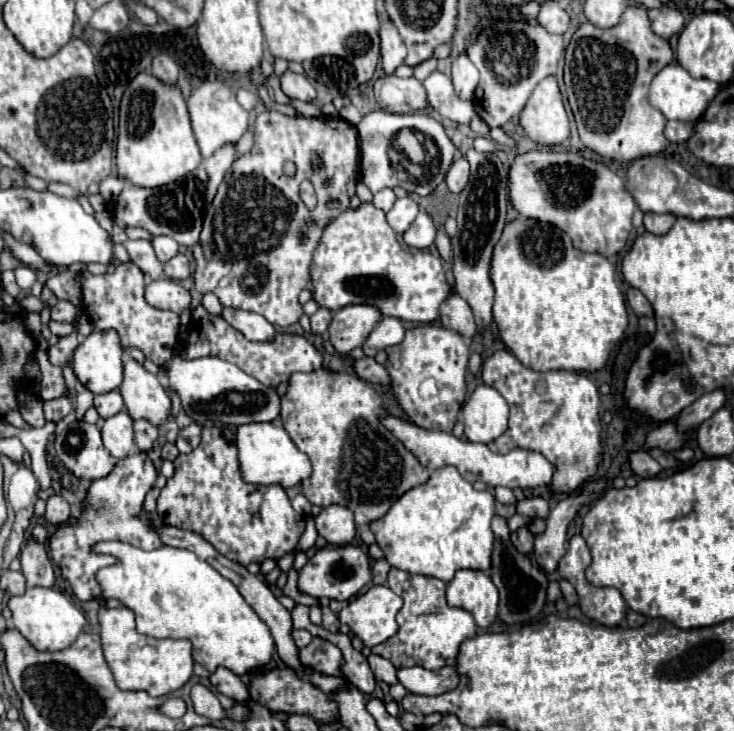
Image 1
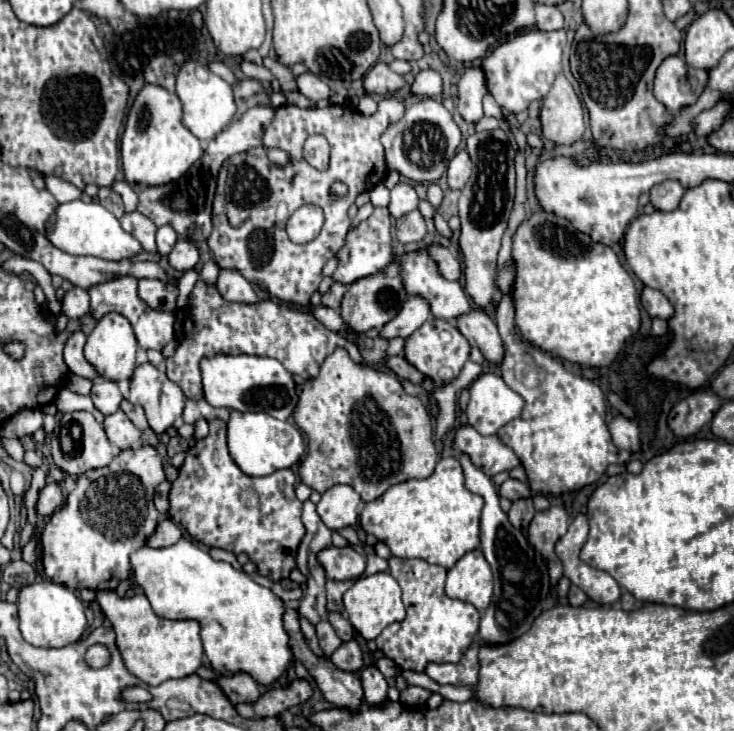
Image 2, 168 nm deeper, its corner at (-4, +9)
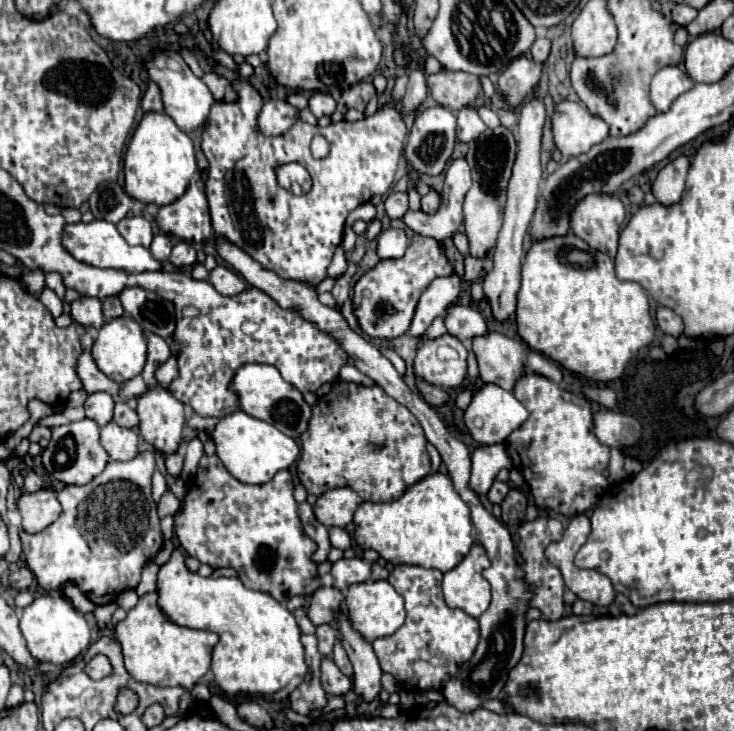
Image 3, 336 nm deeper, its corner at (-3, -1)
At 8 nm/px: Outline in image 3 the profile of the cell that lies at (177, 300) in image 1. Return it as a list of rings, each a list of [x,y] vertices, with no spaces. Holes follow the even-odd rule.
[[[139,286],[125,288],[121,294],[121,304],[125,312],[141,324],[145,330],[169,338],[175,330],[175,306],[169,300],[163,300],[155,292],[143,290]]]

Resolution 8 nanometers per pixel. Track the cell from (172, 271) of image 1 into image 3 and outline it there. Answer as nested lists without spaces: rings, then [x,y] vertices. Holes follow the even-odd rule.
[[[179,242],[179,244],[173,248],[169,262],[171,262],[173,266],[177,266],[177,268],[181,268],[181,266],[193,266],[193,264],[197,262],[197,258],[195,258],[195,248],[193,248],[191,244],[187,244],[187,242]]]

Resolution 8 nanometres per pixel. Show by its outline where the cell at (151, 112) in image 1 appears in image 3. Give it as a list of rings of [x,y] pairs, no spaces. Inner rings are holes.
[[[145,112],[127,146],[123,172],[125,192],[131,198],[143,204],[171,204],[183,196],[191,178],[197,174],[193,142],[165,112]]]

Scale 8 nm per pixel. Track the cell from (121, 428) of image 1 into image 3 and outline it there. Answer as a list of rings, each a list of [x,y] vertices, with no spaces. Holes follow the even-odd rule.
[[[109,422],[107,426],[101,428],[101,446],[107,450],[111,460],[133,460],[139,450],[137,450],[137,434],[129,428],[119,426],[117,422]]]

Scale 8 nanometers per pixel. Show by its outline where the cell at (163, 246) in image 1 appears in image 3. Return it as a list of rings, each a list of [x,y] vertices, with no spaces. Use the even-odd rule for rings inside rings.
[[[157,234],[155,238],[153,238],[153,244],[151,244],[151,254],[155,256],[155,260],[159,260],[159,262],[163,262],[163,260],[167,260],[169,256],[171,256],[171,240],[165,236],[165,234]]]

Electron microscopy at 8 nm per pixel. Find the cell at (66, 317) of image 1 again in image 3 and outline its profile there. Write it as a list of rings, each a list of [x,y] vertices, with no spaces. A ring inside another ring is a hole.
[[[81,296],[71,304],[71,318],[77,324],[83,326],[103,326],[103,312],[101,312],[101,300],[99,298],[89,298]]]

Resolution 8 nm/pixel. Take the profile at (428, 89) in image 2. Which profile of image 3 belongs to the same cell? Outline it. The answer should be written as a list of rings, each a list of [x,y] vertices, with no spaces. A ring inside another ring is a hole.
[[[235,80],[233,84],[239,92],[237,104],[217,102],[211,108],[209,122],[203,128],[203,140],[201,140],[203,154],[209,162],[205,190],[211,210],[213,236],[223,236],[223,240],[231,240],[231,244],[239,244],[239,248],[243,248],[249,256],[255,256],[255,260],[259,260],[263,268],[271,268],[277,276],[283,276],[287,280],[307,280],[307,284],[317,286],[327,278],[327,268],[333,260],[335,248],[343,240],[343,226],[349,212],[369,202],[375,194],[385,194],[391,188],[405,142],[405,138],[399,138],[399,126],[403,128],[405,122],[399,110],[385,104],[373,116],[363,118],[359,122],[343,120],[321,128],[297,120],[291,126],[291,130],[287,130],[285,134],[267,138],[255,130],[255,120],[261,108],[261,96],[251,84],[243,80]],[[317,134],[325,136],[331,144],[329,156],[321,160],[315,160],[309,148],[313,136]],[[285,162],[299,162],[309,170],[313,178],[313,186],[307,194],[295,196],[293,192],[277,184],[275,168]]]

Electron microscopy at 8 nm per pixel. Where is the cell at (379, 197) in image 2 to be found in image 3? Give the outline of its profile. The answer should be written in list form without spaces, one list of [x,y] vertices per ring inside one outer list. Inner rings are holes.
[[[365,202],[365,204],[361,204],[359,208],[355,208],[351,214],[349,214],[349,218],[347,218],[347,224],[353,224],[355,220],[365,220],[365,222],[371,222],[373,218],[375,218],[375,214],[377,214],[377,210],[375,210],[375,206],[371,204],[371,202]]]

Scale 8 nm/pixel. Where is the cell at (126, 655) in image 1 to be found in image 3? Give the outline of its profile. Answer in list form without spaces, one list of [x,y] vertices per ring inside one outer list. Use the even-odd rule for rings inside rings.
[[[157,592],[139,598],[137,606],[127,612],[127,618],[115,626],[115,638],[123,648],[127,672],[145,684],[181,686],[193,690],[197,680],[209,670],[211,646],[219,640],[217,634],[191,630],[169,622],[157,608]]]

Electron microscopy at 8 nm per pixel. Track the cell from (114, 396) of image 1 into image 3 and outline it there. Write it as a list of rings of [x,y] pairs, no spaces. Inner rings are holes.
[[[95,392],[95,394],[89,394],[89,398],[85,400],[85,414],[87,418],[95,420],[99,426],[105,426],[113,420],[113,406],[115,406],[115,400],[111,394]]]

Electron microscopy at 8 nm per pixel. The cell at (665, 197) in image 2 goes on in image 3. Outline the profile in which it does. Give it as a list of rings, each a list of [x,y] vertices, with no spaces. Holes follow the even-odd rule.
[[[685,156],[675,158],[669,162],[655,178],[653,182],[653,196],[659,204],[677,204],[681,200],[683,188],[685,188],[685,178],[689,172],[689,160]]]

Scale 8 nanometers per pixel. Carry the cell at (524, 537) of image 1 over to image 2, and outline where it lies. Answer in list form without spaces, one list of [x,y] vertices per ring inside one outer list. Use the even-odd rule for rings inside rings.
[[[520,498],[512,502],[512,508],[508,510],[508,518],[516,528],[526,528],[528,522],[534,516],[534,506],[532,506],[532,498]]]

